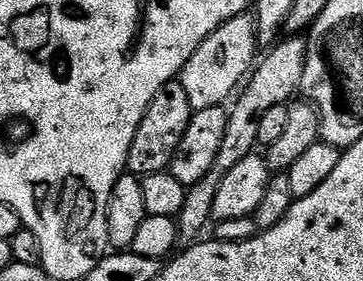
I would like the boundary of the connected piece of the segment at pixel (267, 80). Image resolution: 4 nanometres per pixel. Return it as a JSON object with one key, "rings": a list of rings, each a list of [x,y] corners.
{"rings":[[[291,34],[280,39],[264,56],[267,57],[264,60],[262,57],[254,65],[253,71],[246,77],[241,91],[230,105],[225,138],[221,142],[220,152],[217,153],[217,162],[213,162],[213,170],[209,170],[209,174],[205,174],[201,182],[187,190],[187,201],[177,217],[179,239],[184,245],[196,243],[204,235],[203,227],[212,223],[213,198],[217,198],[217,186],[221,186],[221,178],[225,178],[225,174],[233,170],[233,166],[237,166],[241,158],[249,158],[260,147],[261,118],[265,118],[265,113],[272,106],[281,106],[296,99],[301,89],[301,78],[305,74],[307,61],[307,42],[302,35]]]}

